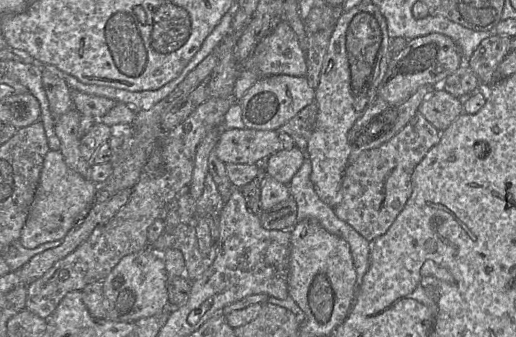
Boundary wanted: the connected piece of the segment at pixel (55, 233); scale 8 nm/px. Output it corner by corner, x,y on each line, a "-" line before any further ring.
50,150
44,159
34,200
20,235
20,243
28,249
63,240
77,221
78,214
95,198
98,185
83,177
65,162
61,151

